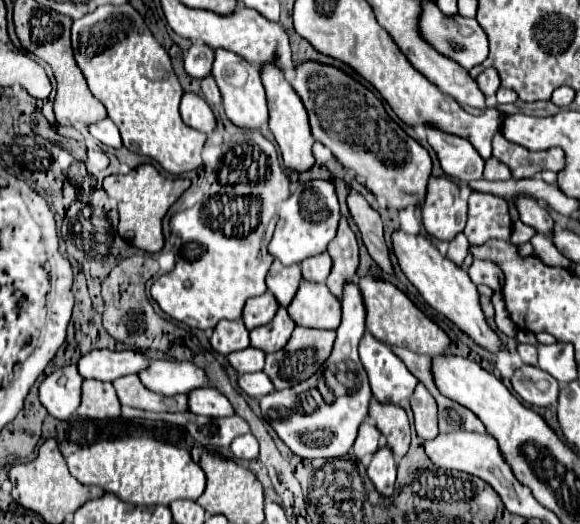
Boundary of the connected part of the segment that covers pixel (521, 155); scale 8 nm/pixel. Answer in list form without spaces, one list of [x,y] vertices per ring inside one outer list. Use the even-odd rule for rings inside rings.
[[[502,134],[494,136],[492,146],[494,146],[494,156],[510,166],[512,176],[516,180],[534,178],[544,170],[552,170],[552,172],[564,170],[564,152],[560,148],[532,152],[532,150],[526,150],[524,146],[508,142]]]

